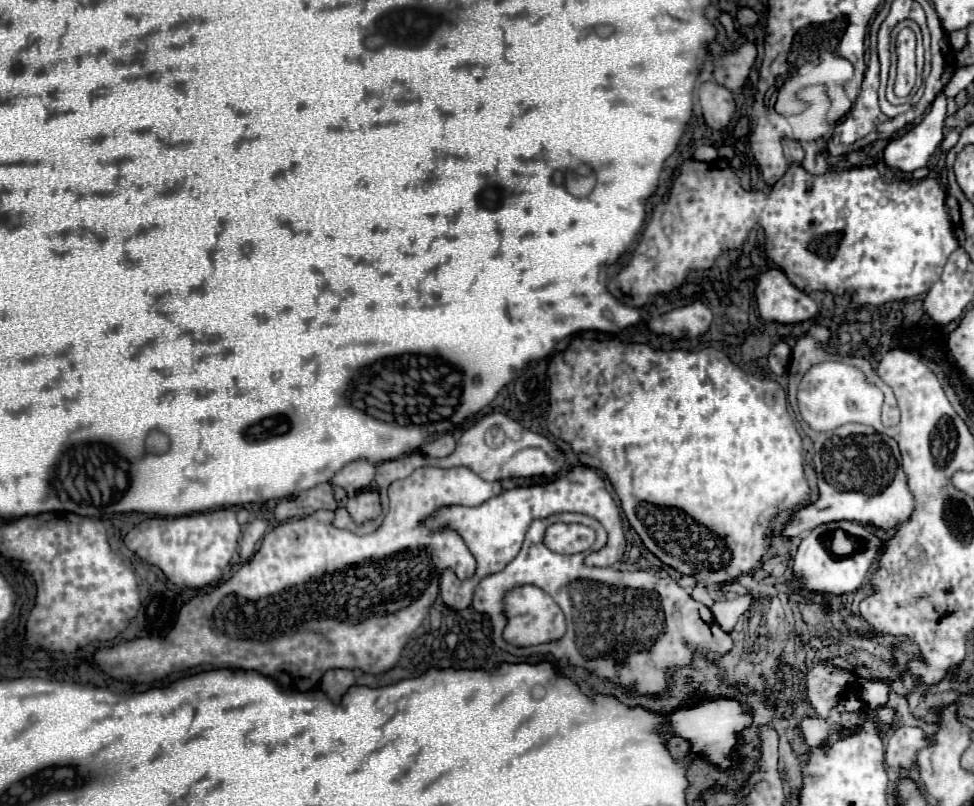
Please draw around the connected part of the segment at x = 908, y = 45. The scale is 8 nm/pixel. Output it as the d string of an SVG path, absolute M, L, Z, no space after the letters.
M903 29L897 35L897 79L895 95L907 97L915 85L915 33Z

